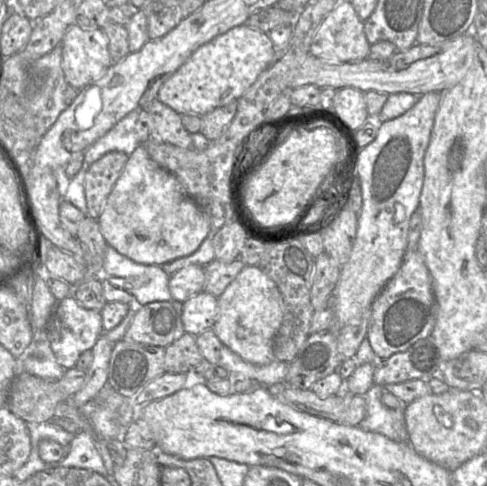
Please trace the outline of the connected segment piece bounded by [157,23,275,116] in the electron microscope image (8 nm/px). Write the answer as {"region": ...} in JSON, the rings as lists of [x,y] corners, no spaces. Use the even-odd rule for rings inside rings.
{"region":[[[245,23],[235,26],[196,49],[161,85],[157,99],[179,115],[203,116],[241,97],[272,62],[274,54],[268,33]]]}

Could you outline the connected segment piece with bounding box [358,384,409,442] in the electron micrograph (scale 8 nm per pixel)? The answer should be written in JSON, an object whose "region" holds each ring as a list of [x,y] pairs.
{"region":[[[373,385],[363,397],[366,401],[366,416],[359,423],[361,428],[385,435],[396,442],[408,442],[404,410],[389,408],[382,402],[384,387]]]}

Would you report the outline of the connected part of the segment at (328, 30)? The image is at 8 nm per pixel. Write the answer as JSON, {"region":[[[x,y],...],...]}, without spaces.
{"region":[[[344,1],[322,21],[313,36],[309,53],[327,63],[342,64],[366,59],[370,46],[364,32],[364,21],[357,15],[351,1]]]}

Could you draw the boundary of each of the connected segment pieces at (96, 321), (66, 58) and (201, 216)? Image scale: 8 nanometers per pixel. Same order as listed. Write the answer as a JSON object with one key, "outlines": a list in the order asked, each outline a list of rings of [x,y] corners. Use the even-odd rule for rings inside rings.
{"outlines":[[[[70,295],[57,302],[47,323],[46,332],[57,362],[65,369],[72,368],[80,354],[92,349],[103,332],[100,311],[84,308]]],[[[73,24],[60,44],[65,79],[76,91],[99,80],[112,64],[102,29],[85,30]]],[[[139,145],[131,155],[108,195],[97,219],[107,244],[134,262],[161,266],[167,262],[194,253],[210,232],[210,218],[183,191],[177,178],[156,164],[144,145]]]]}

